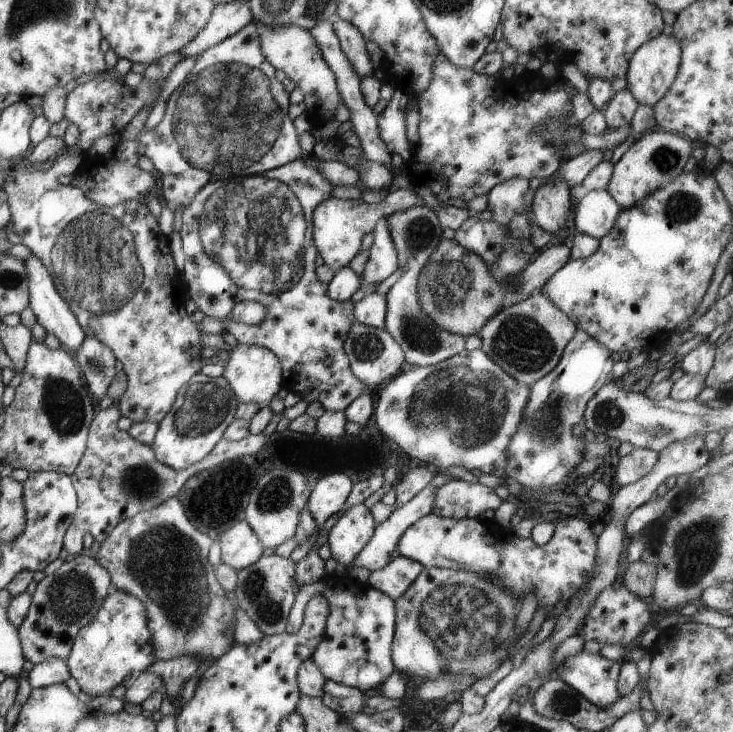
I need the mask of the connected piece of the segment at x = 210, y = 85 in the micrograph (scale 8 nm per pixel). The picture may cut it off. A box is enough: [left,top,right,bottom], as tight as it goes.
[138,21,302,211]

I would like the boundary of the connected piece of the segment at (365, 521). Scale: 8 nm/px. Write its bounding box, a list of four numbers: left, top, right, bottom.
[327,502,376,569]

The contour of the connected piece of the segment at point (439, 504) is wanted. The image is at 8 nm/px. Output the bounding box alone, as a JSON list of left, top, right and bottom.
[432,479,502,520]

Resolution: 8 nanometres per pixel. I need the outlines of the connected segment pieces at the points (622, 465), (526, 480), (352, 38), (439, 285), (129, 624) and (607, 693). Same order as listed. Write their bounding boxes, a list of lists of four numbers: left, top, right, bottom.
[[616,447,660,486],[506,328,614,489],[333,18,374,80],[418,239,513,338],[66,585,155,697],[554,650,622,708]]

